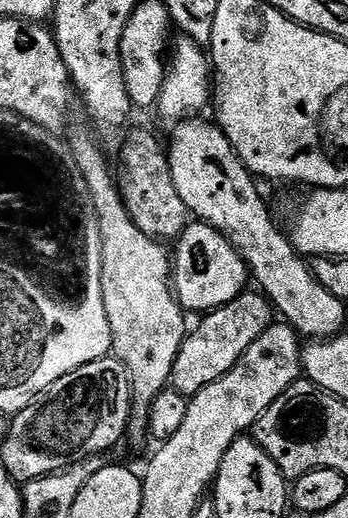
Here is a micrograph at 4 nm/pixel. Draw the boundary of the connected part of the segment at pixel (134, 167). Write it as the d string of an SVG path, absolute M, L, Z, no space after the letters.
M147 133L140 141L131 141L123 149L123 185L121 196L127 206L131 222L146 237L154 237L163 243L174 242L187 230L189 214L177 187L173 187L171 165L167 161L168 150L159 146L153 134Z

